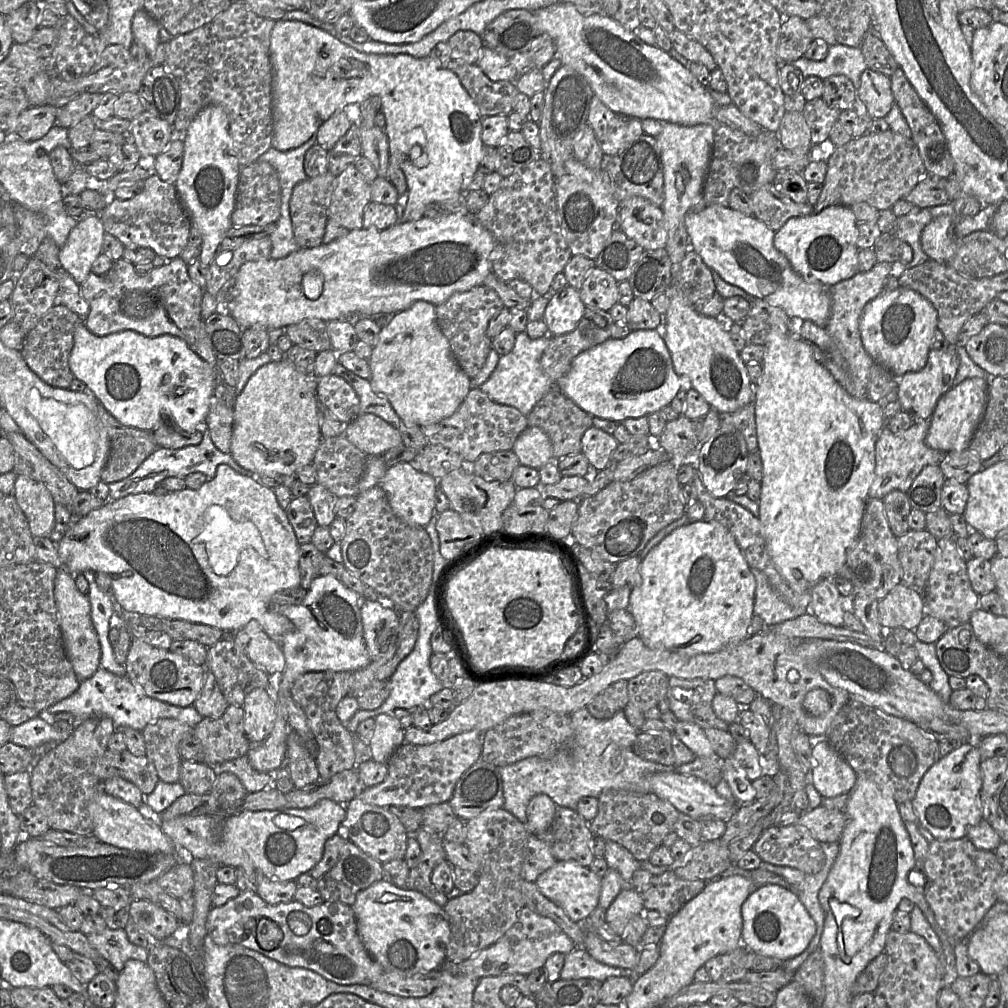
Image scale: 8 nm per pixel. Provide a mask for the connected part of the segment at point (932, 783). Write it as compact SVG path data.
M962 743L941 757L924 774L912 799L919 826L924 827L937 840L964 838L983 819L981 759L977 746L978 744Z

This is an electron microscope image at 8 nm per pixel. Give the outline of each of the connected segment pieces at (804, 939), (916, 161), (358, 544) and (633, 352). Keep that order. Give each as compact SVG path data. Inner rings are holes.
M764 884L751 893L742 904L741 915L742 943L750 951L782 961L804 952L816 933L816 924L798 896L777 884Z
M890 129L853 138L847 144L835 148L827 160L827 166L823 189L814 205L814 213L833 205L851 207L859 202L866 202L879 211L890 209L928 173L915 142Z
M379 485L356 496L355 510L345 521L346 530L340 541L345 569L391 600L397 611L415 611L427 598L433 582L434 555L425 527L398 518Z
M661 323L656 329L632 330L623 339L610 338L580 353L573 359L570 370L558 380L556 388L592 417L622 423L625 419L646 417L670 405L681 390L681 381L662 337Z

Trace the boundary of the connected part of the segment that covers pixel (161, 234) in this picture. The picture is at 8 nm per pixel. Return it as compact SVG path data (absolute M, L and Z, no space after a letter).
M155 173L144 180L143 191L128 200L108 198L108 204L99 214L107 234L117 238L125 247L150 248L157 256L173 259L188 244L191 220L183 208L174 184L162 181Z

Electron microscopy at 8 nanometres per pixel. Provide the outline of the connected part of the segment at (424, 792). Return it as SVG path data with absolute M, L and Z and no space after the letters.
M471 730L429 745L402 744L387 762L388 774L385 780L366 788L357 798L382 808L407 806L423 809L448 802L459 778L480 760L483 733Z

